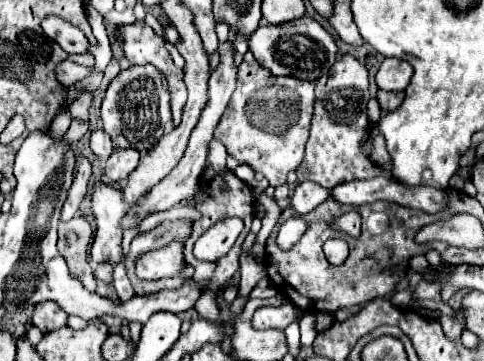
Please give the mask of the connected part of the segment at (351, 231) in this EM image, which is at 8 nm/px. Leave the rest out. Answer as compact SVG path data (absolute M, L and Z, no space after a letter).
M351 210L349 214L341 216L341 218L337 220L337 228L343 230L343 232L347 232L347 234L353 236L353 238L359 238L359 236L361 236L361 226L359 226L359 216L357 216L357 212Z

